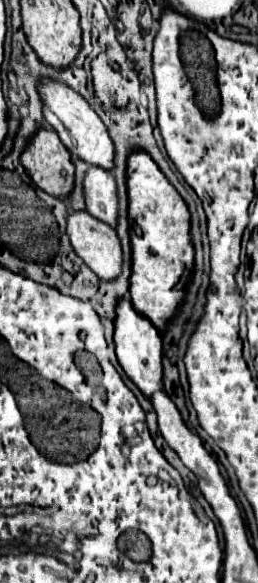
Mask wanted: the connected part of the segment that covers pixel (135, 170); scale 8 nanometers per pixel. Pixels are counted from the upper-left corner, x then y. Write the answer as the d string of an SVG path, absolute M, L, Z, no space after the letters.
M142 150L130 152L126 160L128 222L132 246L130 300L136 312L146 314L154 326L164 332L168 320L176 314L184 298L180 278L194 266L194 248L190 242L190 212L182 196L166 180L162 170Z

